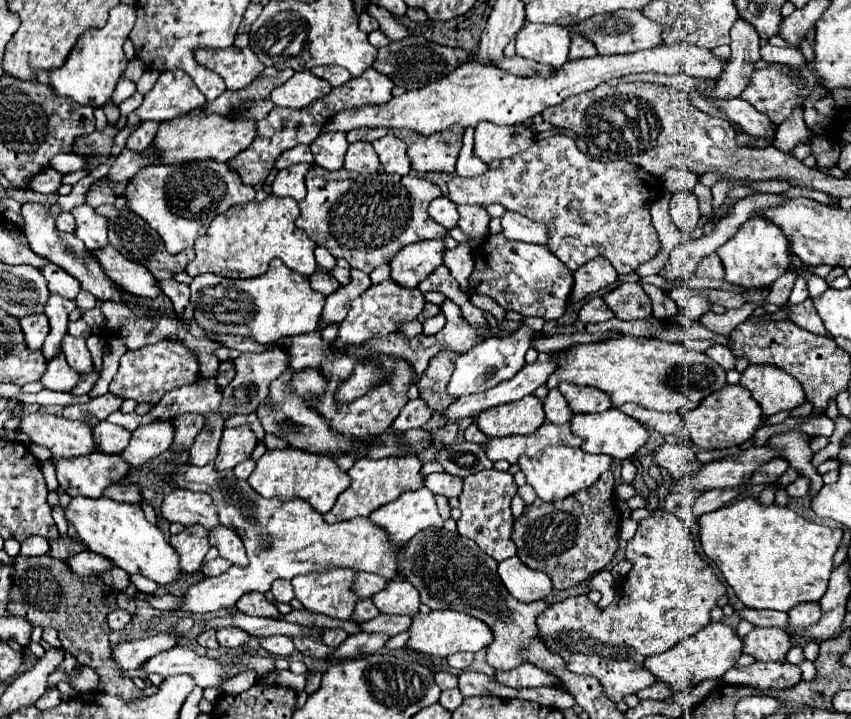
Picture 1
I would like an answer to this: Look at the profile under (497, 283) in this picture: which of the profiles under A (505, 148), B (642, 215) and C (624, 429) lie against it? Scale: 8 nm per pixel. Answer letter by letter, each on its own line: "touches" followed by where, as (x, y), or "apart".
A: apart
B: touches (559, 259)
C: apart

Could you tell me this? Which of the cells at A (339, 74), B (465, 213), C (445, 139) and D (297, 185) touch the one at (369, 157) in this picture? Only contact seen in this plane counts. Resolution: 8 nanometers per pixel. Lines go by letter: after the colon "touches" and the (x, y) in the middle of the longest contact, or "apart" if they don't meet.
A: apart
B: apart
C: apart
D: apart

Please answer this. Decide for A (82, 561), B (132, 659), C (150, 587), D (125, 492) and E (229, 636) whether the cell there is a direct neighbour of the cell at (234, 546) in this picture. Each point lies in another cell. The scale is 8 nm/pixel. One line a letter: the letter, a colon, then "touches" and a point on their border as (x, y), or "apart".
A: apart
B: apart
C: apart
D: apart
E: apart

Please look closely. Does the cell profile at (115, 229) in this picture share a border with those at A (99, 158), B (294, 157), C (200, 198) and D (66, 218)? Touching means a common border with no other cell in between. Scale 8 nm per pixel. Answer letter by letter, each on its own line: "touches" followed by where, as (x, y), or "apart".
A: apart
B: apart
C: touches (156, 231)
D: apart

